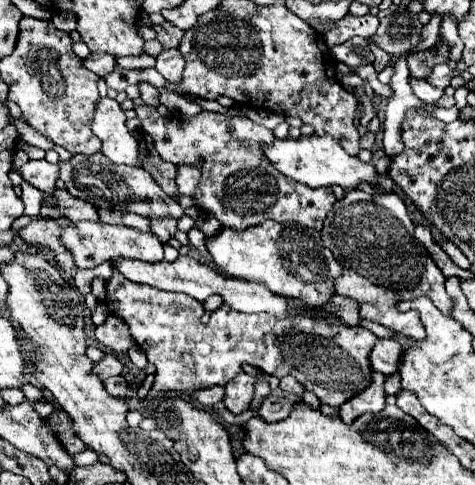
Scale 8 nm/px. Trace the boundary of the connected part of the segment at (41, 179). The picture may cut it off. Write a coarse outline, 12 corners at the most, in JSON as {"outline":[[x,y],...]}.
{"outline":[[29,160],[19,168],[23,180],[53,194],[59,164]]}

